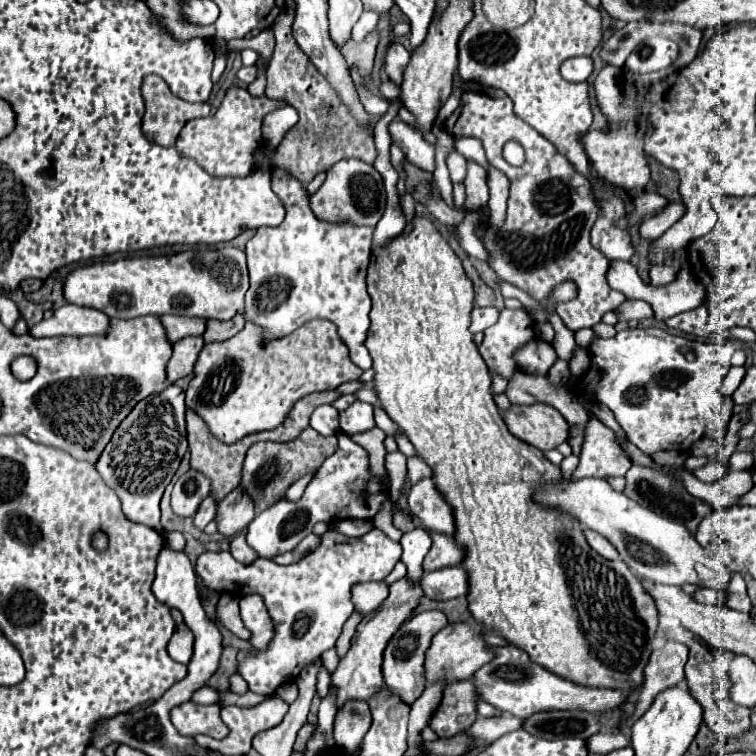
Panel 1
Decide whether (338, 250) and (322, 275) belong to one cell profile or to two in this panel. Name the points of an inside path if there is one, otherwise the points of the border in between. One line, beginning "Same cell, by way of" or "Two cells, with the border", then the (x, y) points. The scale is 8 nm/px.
Same cell, by way of (332, 263)

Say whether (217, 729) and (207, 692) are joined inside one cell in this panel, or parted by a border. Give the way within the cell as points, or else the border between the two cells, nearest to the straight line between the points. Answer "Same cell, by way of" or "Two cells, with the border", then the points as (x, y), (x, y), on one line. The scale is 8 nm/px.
Two cells, with the border (190, 700), (192, 701), (192, 703), (196, 703), (198, 705), (218, 704)

